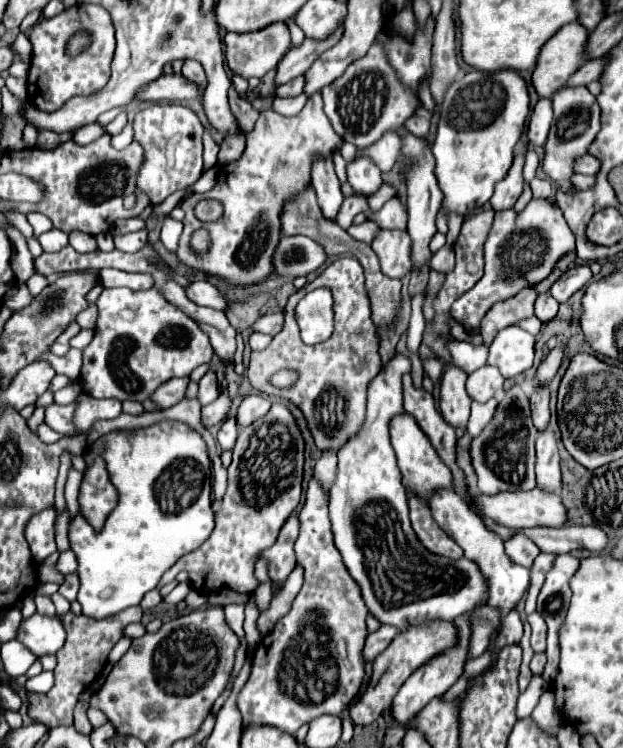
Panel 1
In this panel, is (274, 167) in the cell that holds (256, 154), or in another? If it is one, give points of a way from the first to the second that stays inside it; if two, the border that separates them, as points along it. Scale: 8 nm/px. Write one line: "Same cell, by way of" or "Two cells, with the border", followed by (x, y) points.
Same cell, by way of (259, 168)

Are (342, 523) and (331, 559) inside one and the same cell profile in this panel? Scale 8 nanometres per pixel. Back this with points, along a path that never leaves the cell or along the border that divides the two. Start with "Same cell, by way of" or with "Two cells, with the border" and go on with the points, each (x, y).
Two cells, with the border (329, 490), (329, 518), (331, 519), (334, 543), (337, 550), (341, 553), (345, 568), (347, 568), (351, 578), (355, 580), (359, 588)

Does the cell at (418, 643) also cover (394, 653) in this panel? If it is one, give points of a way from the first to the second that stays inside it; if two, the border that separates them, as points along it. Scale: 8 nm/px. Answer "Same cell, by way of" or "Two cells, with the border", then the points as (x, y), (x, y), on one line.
Same cell, by way of (407, 647)

